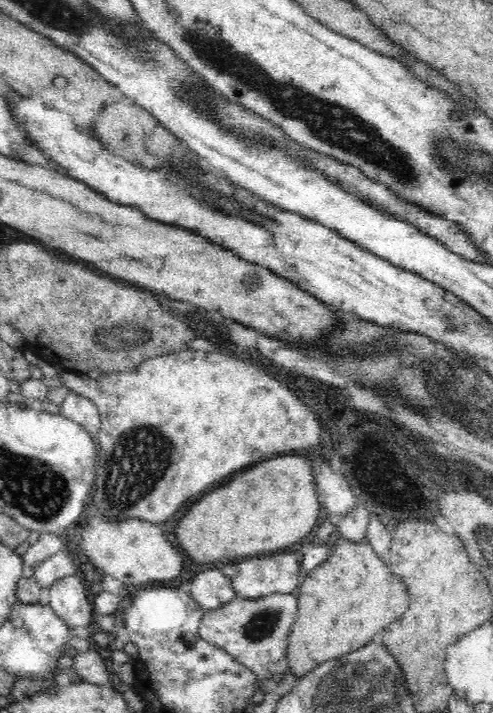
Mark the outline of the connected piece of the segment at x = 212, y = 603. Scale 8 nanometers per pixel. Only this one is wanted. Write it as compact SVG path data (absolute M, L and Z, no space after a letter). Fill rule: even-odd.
M218 568L200 572L190 586L192 599L204 610L215 610L229 604L235 597L234 588Z

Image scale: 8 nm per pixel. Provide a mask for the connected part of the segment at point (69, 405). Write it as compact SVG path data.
M69 391L61 403L61 414L81 424L94 437L99 434L100 413L89 398Z

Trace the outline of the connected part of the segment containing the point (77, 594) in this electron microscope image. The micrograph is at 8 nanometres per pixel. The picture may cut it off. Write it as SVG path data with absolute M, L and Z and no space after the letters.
M76 576L62 578L50 586L47 601L52 611L68 625L68 628L87 628L94 620L91 602L82 582Z

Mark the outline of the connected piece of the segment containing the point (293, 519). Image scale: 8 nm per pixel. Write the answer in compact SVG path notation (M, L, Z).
M280 456L260 462L256 468L232 478L226 490L216 490L202 496L200 502L196 502L178 522L176 534L182 550L196 562L218 562L222 558L279 552L286 546L300 542L315 528L320 516L319 510L322 508L322 503L318 501L313 469L312 462L306 456Z

